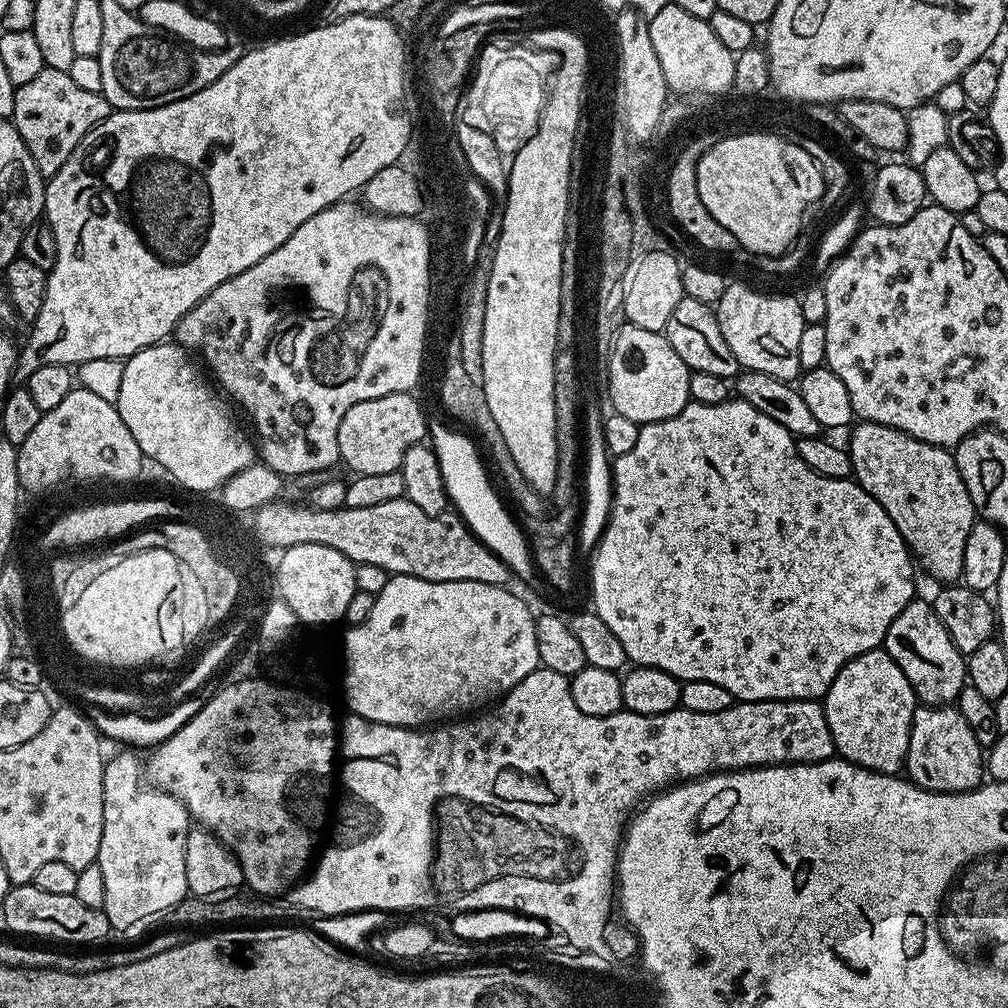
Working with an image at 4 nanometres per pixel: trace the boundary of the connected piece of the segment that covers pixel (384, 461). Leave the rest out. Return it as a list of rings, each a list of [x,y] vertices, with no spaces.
[[[412,392],[386,394],[382,398],[370,398],[366,402],[358,402],[358,406],[350,406],[350,410],[346,410],[342,426],[338,426],[338,450],[343,467],[348,467],[349,473],[365,476],[400,471],[400,463],[402,458],[406,458],[406,450],[421,443],[429,435],[429,421],[424,420],[424,412],[414,397]]]

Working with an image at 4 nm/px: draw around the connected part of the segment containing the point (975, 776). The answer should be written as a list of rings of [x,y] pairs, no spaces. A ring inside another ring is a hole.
[[[920,706],[912,719],[906,776],[928,792],[970,792],[979,788],[986,776],[986,756],[974,738],[974,730],[966,726],[966,718],[954,706]]]

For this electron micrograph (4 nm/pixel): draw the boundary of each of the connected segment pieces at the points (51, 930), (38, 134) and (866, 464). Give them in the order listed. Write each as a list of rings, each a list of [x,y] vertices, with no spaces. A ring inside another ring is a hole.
[[[34,883],[18,884],[12,887],[2,902],[4,908],[4,924],[12,932],[20,936],[41,936],[44,940],[61,940],[61,945],[88,944],[84,946],[100,946],[112,927],[110,918],[106,918],[103,908],[85,906],[78,902],[76,895],[50,894]]]
[[[44,67],[35,78],[30,78],[30,82],[17,87],[10,119],[26,150],[30,150],[34,166],[38,166],[40,175],[47,178],[62,170],[66,158],[74,154],[92,128],[97,128],[108,117],[109,111],[110,105],[104,95],[82,90],[68,72]]]
[[[860,422],[851,432],[852,441],[847,441],[846,447],[856,483],[862,485],[866,494],[870,494],[870,498],[874,498],[886,514],[890,514],[894,526],[898,526],[898,534],[902,534],[909,553],[919,567],[921,564],[934,579],[944,580],[940,582],[959,581],[964,575],[966,538],[970,538],[970,530],[978,523],[978,517],[966,490],[966,482],[962,482],[955,455],[949,449],[927,444],[902,430],[881,424]]]

